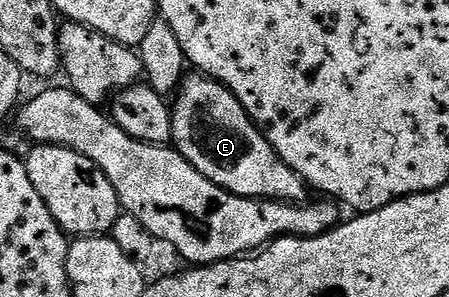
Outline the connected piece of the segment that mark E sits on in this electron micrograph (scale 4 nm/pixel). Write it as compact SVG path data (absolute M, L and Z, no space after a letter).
M187 74L173 96L171 144L209 182L238 196L280 202L308 199L307 183L269 146L259 127L245 114L241 102L224 84L209 76Z

